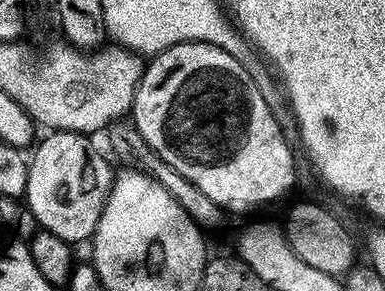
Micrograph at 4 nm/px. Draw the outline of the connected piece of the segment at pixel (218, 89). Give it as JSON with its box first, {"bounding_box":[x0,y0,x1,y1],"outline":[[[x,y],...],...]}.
{"bounding_box":[131,44,297,213],"outline":[[[177,44],[154,55],[144,65],[141,81],[135,90],[131,123],[137,127],[139,134],[143,134],[143,142],[147,142],[147,146],[151,146],[151,150],[155,154],[159,154],[159,158],[163,158],[163,162],[167,162],[167,166],[171,166],[179,174],[183,174],[183,178],[187,178],[187,182],[199,186],[199,190],[203,190],[203,194],[207,194],[207,198],[211,198],[211,202],[218,204],[226,213],[253,212],[256,208],[263,207],[264,204],[273,204],[276,200],[283,199],[293,188],[293,179],[296,178],[297,172],[293,169],[293,152],[289,149],[284,134],[281,133],[282,121],[273,116],[271,110],[267,108],[267,103],[263,102],[263,97],[259,94],[259,89],[255,86],[251,75],[247,74],[243,66],[231,57],[227,50],[221,50],[215,45]]]}

